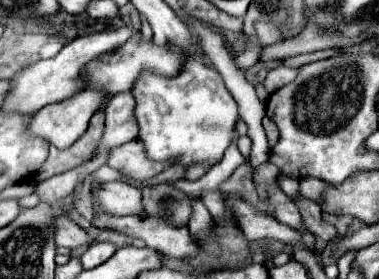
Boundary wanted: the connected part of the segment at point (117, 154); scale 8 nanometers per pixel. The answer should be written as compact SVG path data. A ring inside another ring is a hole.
M133 139L122 146L115 146L107 156L107 166L119 170L125 178L133 182L145 182L161 174L171 162L153 162L145 154L144 144Z

